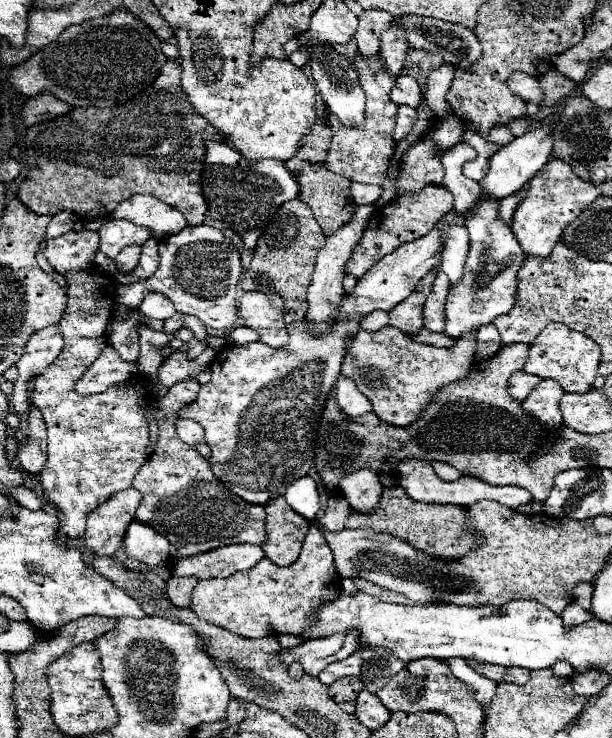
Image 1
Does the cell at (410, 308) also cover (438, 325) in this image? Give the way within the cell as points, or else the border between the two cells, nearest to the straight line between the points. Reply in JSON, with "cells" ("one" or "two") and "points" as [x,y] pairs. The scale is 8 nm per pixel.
{"cells":"two","points":[[424,327],[422,310],[425,301],[427,300],[429,293],[431,292],[431,287],[433,281],[435,280],[436,274],[438,273],[438,270]]}

